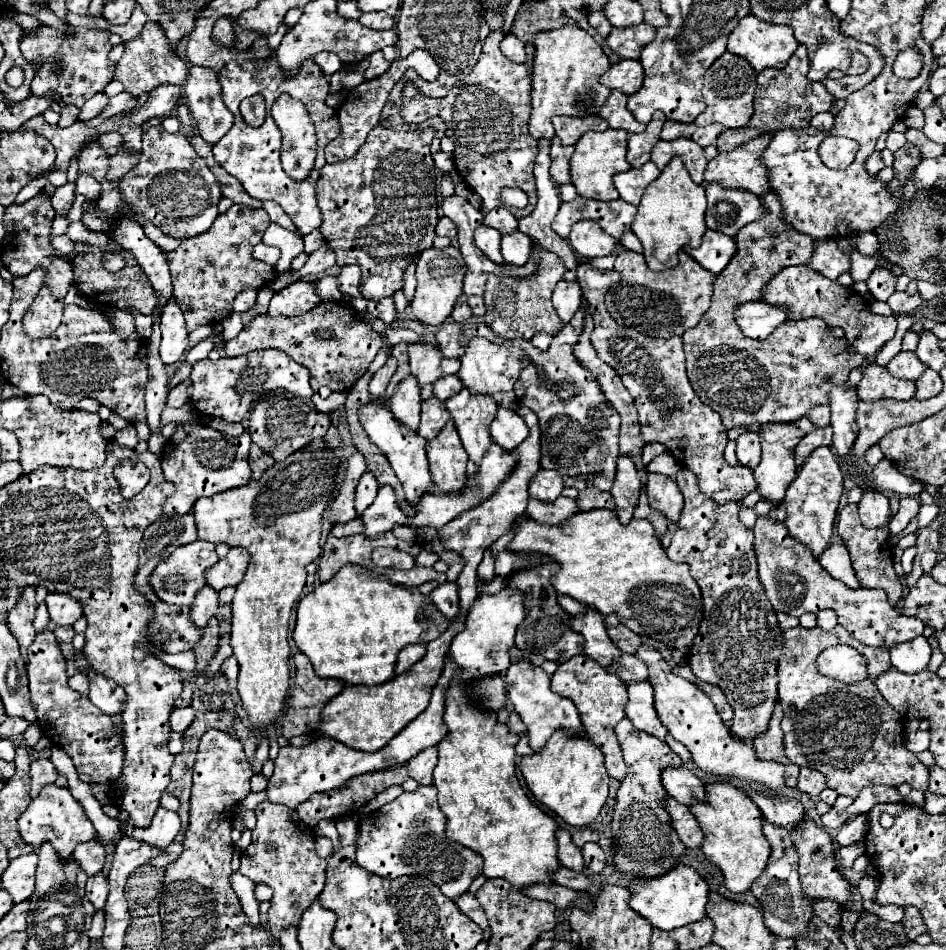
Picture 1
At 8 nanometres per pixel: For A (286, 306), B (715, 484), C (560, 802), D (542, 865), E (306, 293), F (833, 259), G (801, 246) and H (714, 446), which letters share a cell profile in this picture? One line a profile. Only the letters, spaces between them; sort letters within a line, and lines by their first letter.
A E
B H
C
D
F
G

